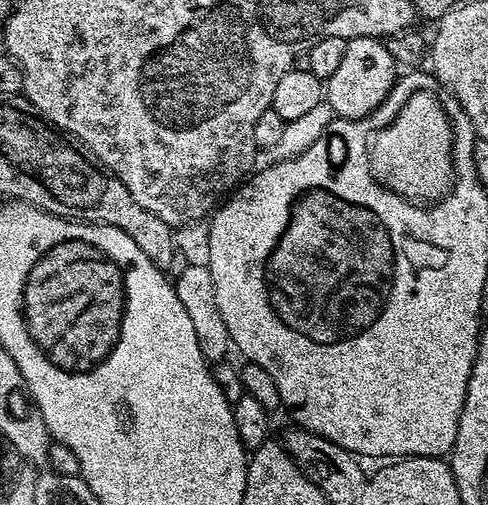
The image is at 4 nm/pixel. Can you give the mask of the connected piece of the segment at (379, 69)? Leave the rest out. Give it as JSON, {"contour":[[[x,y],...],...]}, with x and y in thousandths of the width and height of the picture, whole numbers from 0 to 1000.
{"contour":[[[768,71],[725,75],[713,81],[709,109],[693,139],[684,139],[668,162],[668,202],[691,232],[732,238],[754,230],[789,198],[814,156],[814,123],[799,115],[799,99],[791,99],[785,77]]]}

